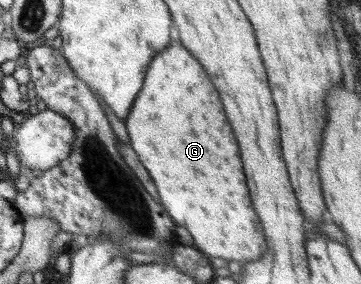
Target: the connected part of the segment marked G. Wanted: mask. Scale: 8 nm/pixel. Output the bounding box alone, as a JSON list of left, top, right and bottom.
[124,40,268,263]

